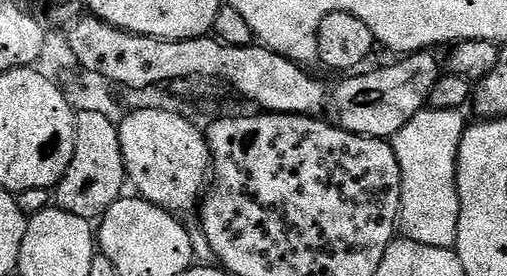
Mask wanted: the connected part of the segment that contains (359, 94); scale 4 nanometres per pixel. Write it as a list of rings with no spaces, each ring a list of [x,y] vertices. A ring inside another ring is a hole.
[[[432,50],[418,51],[404,56],[394,67],[381,67],[366,75],[353,73],[331,91],[331,111],[337,114],[336,122],[344,131],[366,135],[372,139],[392,140],[399,129],[407,125],[421,111],[426,110],[431,93],[443,74],[443,63]]]

